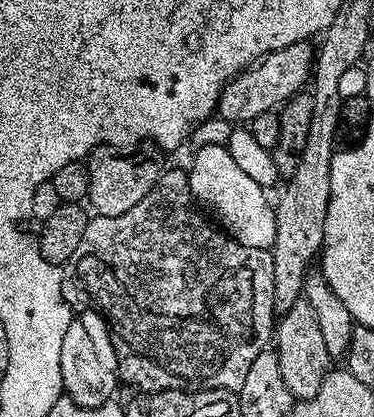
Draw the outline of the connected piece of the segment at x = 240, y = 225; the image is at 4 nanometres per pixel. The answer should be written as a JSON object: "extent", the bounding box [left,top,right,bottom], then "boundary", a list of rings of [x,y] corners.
{"extent":[188,146,276,250],"boundary":[[[224,146],[200,148],[193,151],[192,157],[194,163],[188,166],[188,173],[190,192],[194,195],[195,203],[209,211],[217,225],[240,244],[248,244],[248,248],[270,250],[276,240],[276,216],[271,199],[270,202],[266,199],[264,187],[256,184],[256,180],[252,180],[244,168],[236,165],[236,160],[232,160]]]}

